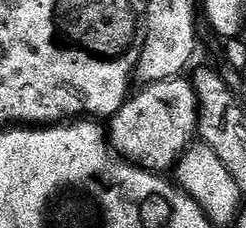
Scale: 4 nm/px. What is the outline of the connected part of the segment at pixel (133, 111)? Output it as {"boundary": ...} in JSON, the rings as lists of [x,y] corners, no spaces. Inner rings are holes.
{"boundary":[[[185,76],[164,79],[139,90],[109,118],[108,140],[119,158],[151,171],[173,170],[198,132],[196,91]]]}

